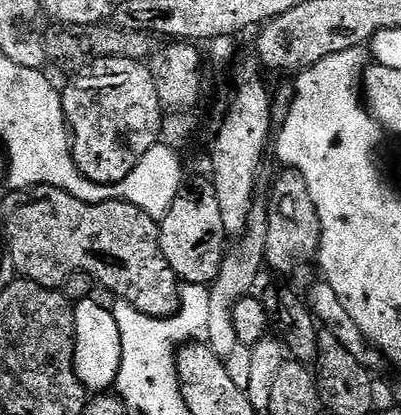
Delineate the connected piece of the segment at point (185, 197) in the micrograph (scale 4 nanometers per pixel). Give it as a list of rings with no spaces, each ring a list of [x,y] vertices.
[[[211,177],[185,181],[174,204],[170,204],[170,212],[166,212],[159,223],[160,247],[181,283],[208,286],[215,282],[224,263],[226,235],[222,224],[222,208],[218,208],[218,196]]]

